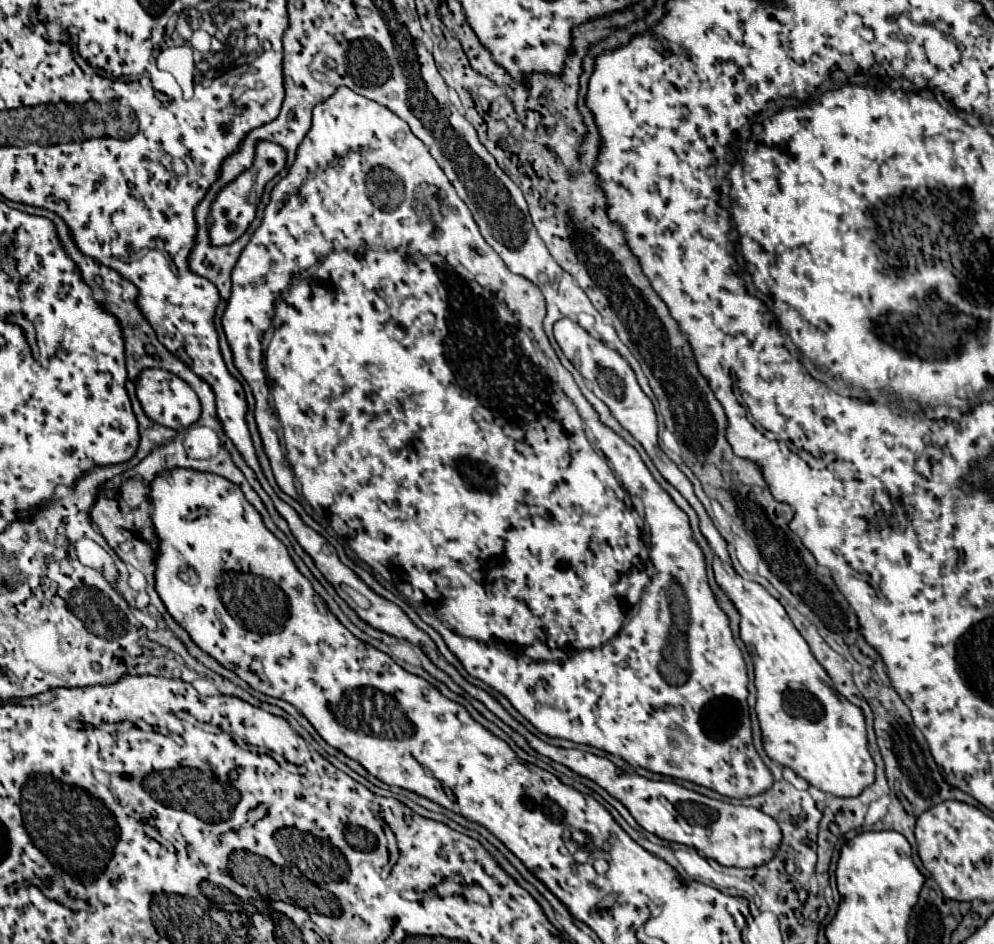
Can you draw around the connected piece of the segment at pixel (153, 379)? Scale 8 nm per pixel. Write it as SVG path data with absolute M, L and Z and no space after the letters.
M144 370L144 374L140 374L136 394L144 412L152 420L172 430L188 428L200 418L200 400L196 398L196 392L182 378L176 378L174 374L168 374L166 370Z

